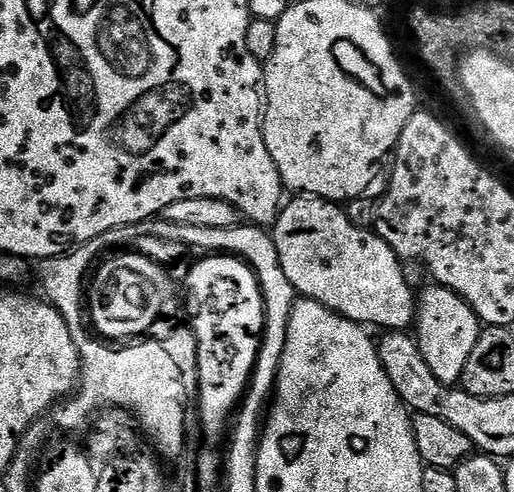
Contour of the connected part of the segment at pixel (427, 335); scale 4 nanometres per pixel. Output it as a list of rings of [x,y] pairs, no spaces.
[[[429,285],[420,292],[415,303],[415,338],[423,353],[423,361],[427,361],[431,373],[435,373],[440,383],[460,384],[471,349],[475,349],[475,341],[479,341],[482,330],[483,324],[471,305],[451,288]]]

